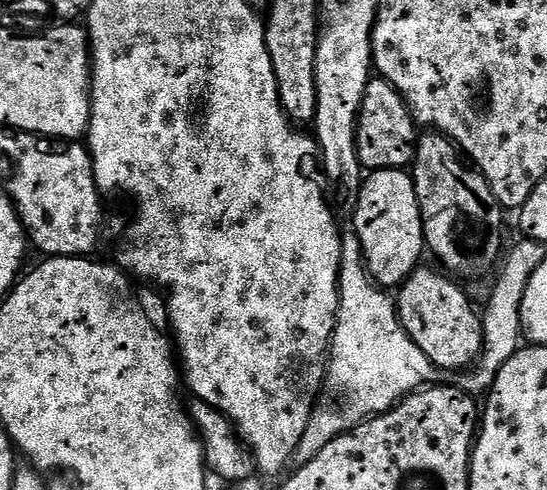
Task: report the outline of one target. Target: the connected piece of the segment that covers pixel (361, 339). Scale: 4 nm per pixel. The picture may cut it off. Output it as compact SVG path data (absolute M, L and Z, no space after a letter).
M352 230L342 235L338 291L337 322L328 353L325 393L315 405L304 435L293 451L289 463L292 470L307 465L336 437L373 416L382 415L403 397L431 385L440 376L439 369L403 330L395 299L371 279L360 238Z

